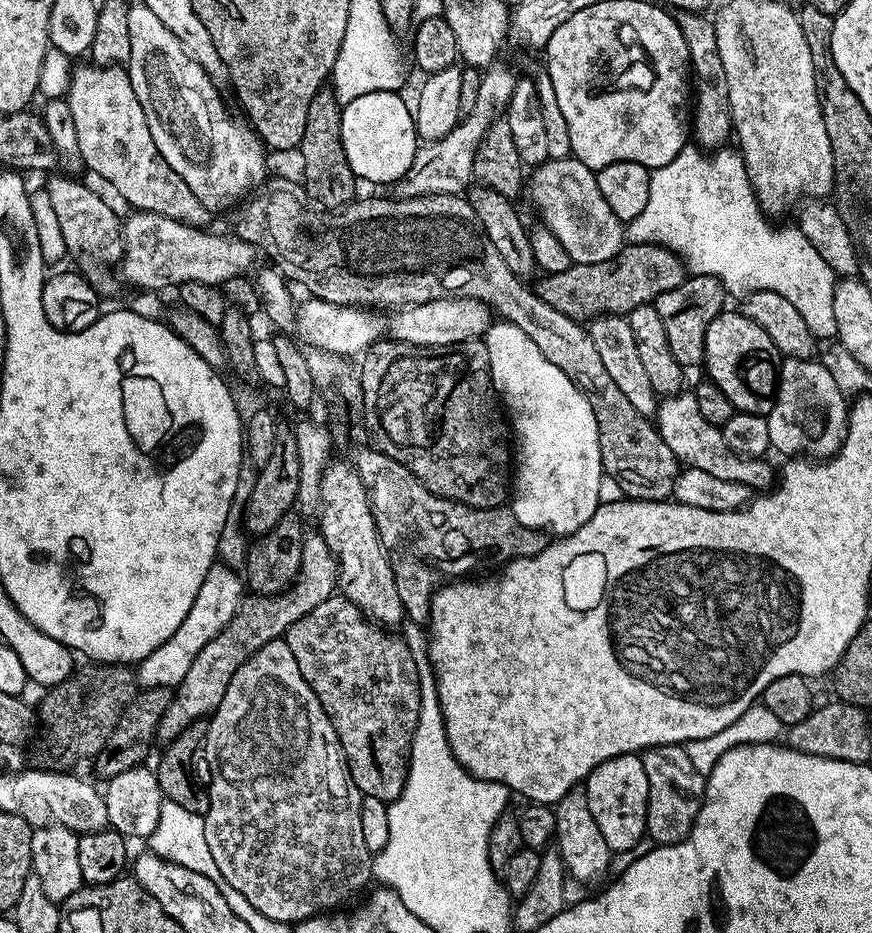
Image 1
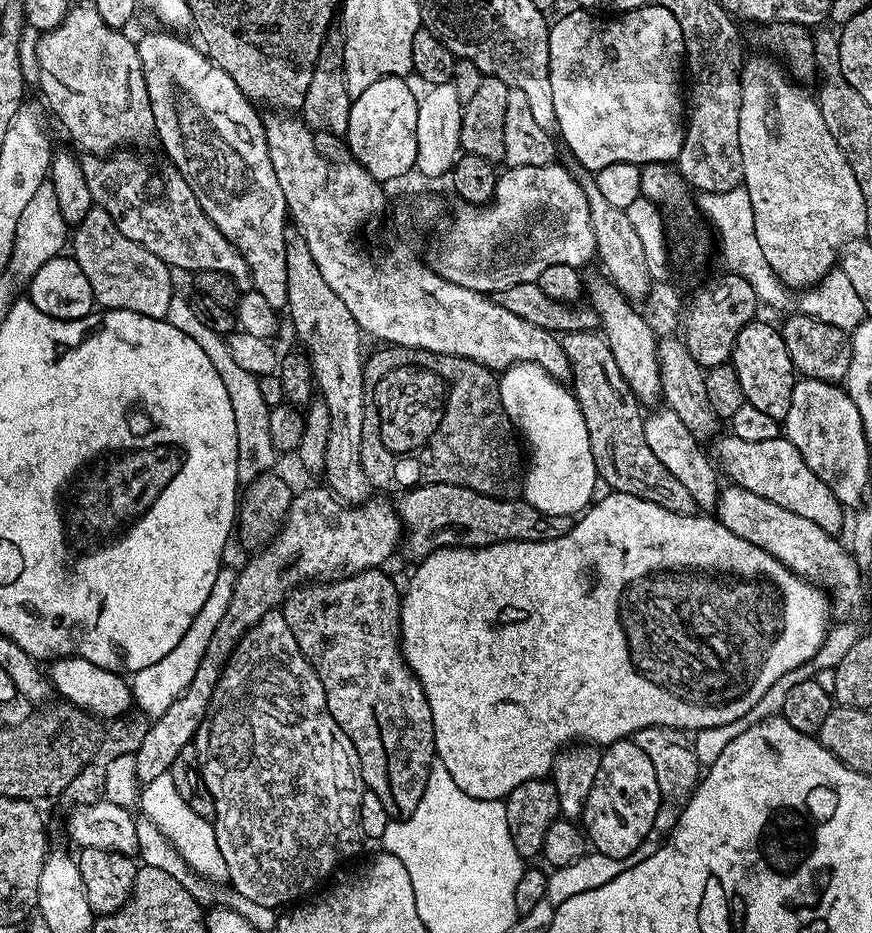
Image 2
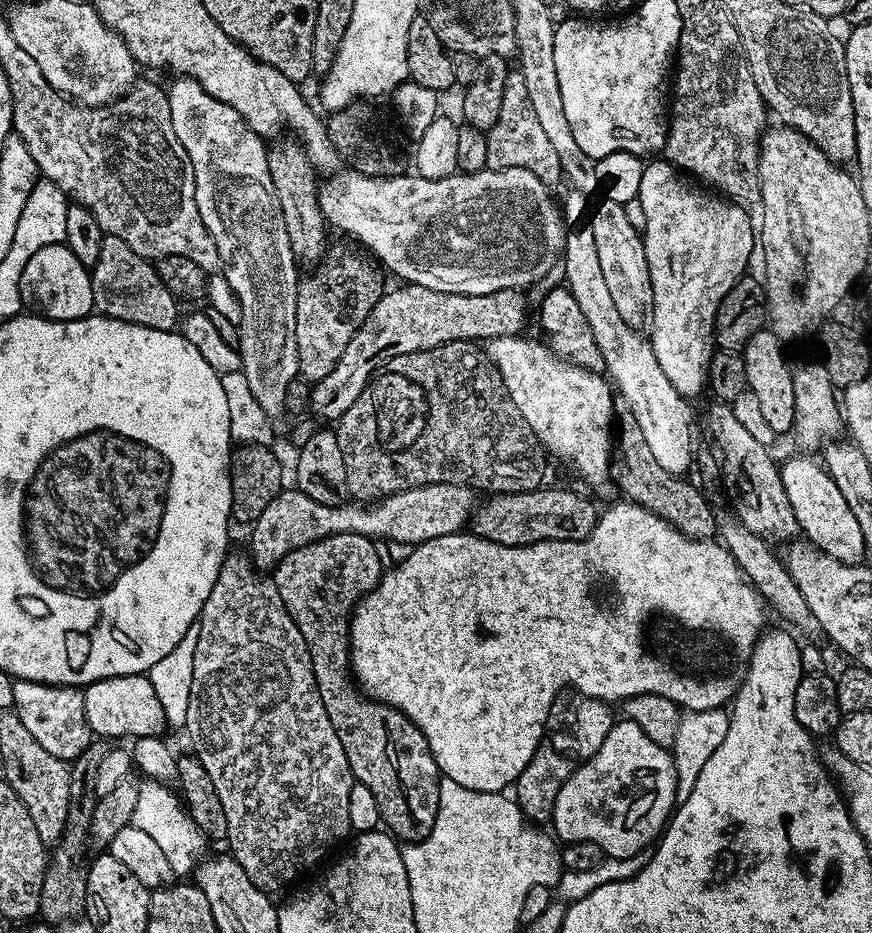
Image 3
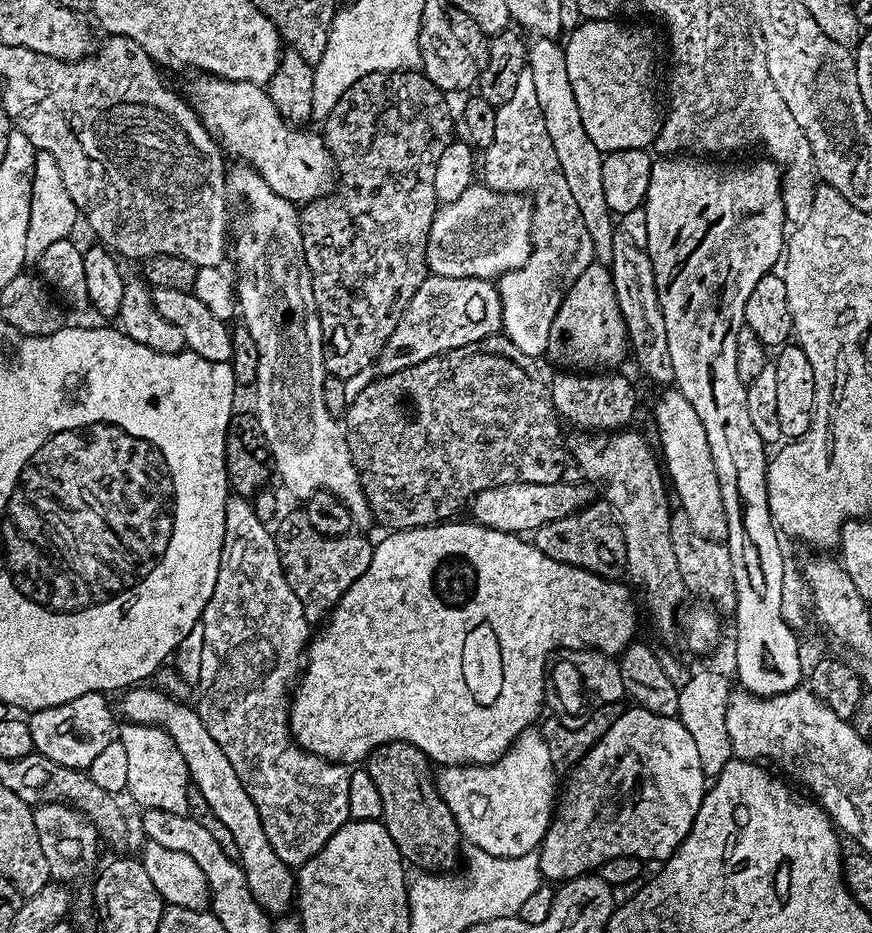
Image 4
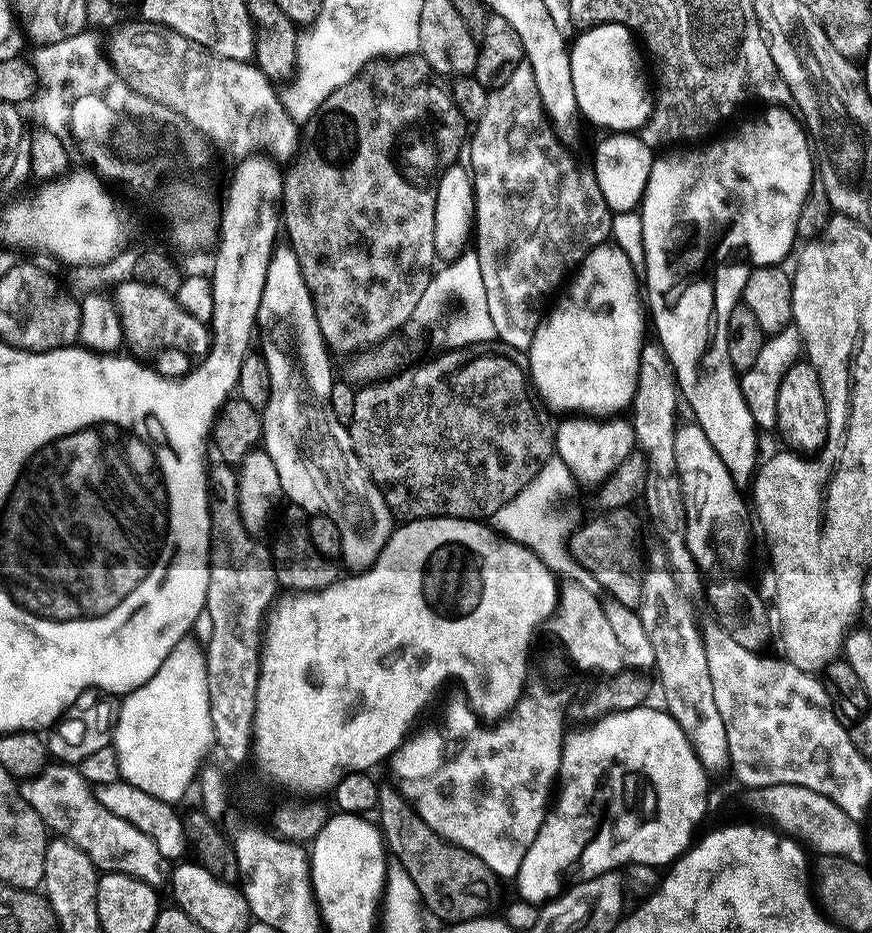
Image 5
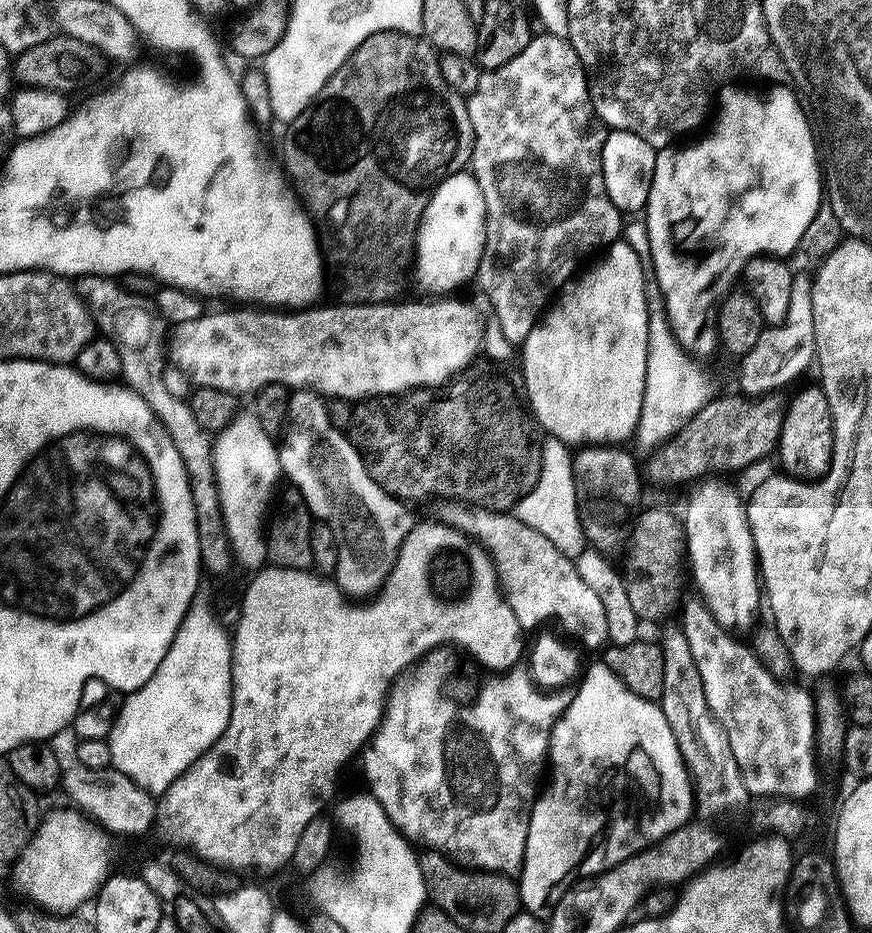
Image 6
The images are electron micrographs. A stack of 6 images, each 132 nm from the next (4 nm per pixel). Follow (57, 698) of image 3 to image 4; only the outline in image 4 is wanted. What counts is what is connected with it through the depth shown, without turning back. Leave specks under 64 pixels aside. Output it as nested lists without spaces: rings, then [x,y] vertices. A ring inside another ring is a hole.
[[[87,692],[65,704],[39,709],[38,716],[44,719],[34,724],[36,735],[34,744],[39,755],[48,756],[54,762],[58,762],[58,766],[87,770],[90,762],[94,762],[94,758],[98,758],[99,752],[114,738],[114,728],[112,732],[112,712],[114,716],[114,710],[113,707],[111,710],[108,706],[108,700],[109,697],[105,693]]]

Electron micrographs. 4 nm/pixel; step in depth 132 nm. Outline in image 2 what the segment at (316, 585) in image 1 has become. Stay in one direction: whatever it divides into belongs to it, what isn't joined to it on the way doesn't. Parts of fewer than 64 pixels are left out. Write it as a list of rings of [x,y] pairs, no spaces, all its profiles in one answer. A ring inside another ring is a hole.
[[[327,487],[308,488],[305,492],[297,491],[292,497],[292,505],[286,514],[284,523],[281,524],[276,537],[259,552],[249,555],[248,561],[236,574],[234,582],[234,595],[230,597],[230,606],[223,616],[222,622],[214,629],[214,635],[210,637],[210,646],[206,646],[206,654],[202,654],[202,662],[198,662],[198,670],[191,680],[190,686],[186,686],[184,693],[177,698],[166,710],[166,714],[155,717],[149,723],[146,730],[146,738],[142,746],[136,751],[136,778],[141,785],[154,781],[154,778],[172,771],[174,758],[182,754],[182,750],[193,743],[194,737],[200,730],[200,723],[204,715],[208,713],[208,703],[212,701],[214,690],[218,686],[220,671],[228,665],[228,659],[238,646],[238,642],[250,629],[266,615],[267,612],[275,612],[288,599],[291,592],[309,582],[331,582],[345,574],[362,572],[366,568],[374,568],[383,565],[383,560],[392,556],[392,551],[402,540],[402,523],[400,513],[391,503],[384,500],[373,499],[371,502],[361,503],[359,506],[349,506],[341,502]]]

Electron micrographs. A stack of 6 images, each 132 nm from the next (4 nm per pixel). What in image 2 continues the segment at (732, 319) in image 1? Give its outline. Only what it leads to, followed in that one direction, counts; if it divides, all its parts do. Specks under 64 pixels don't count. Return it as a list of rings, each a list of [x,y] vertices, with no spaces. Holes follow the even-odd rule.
[[[763,318],[751,320],[734,342],[730,363],[738,374],[738,382],[742,382],[742,394],[747,404],[782,422],[786,418],[786,410],[790,410],[790,394],[796,385],[798,373],[791,364],[781,329],[776,324],[767,324]]]

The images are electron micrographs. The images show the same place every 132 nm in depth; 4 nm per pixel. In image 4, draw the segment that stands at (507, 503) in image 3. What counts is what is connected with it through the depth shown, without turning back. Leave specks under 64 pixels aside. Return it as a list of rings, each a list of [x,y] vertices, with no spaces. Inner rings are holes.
[[[593,502],[587,508],[579,508],[566,518],[546,522],[531,533],[531,543],[535,544],[538,550],[542,550],[542,554],[554,558],[554,562],[581,568],[595,576],[619,577],[619,572],[623,573],[628,563],[624,535],[620,532],[620,525],[616,523],[613,513],[603,503],[600,504]]]

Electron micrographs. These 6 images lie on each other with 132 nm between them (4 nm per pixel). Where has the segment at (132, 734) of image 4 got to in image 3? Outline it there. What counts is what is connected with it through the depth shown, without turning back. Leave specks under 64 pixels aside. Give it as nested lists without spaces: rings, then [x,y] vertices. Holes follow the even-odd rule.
[[[151,778],[145,780],[138,790],[138,802],[134,806],[131,827],[150,834],[150,838],[154,838],[154,842],[161,848],[162,854],[166,854],[166,862],[170,862],[173,873],[180,878],[187,877],[184,875],[187,872],[189,875],[205,855],[206,838],[190,818],[181,797],[167,783]]]

